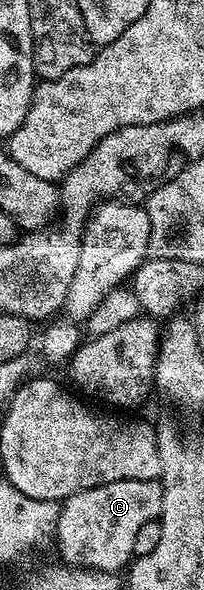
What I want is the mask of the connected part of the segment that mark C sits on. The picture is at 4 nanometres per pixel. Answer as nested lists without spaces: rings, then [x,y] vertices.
[[[115,480],[111,484],[76,490],[59,506],[55,539],[57,538],[57,550],[61,553],[60,561],[90,572],[112,574],[124,571],[134,557],[135,536],[139,533],[139,528],[143,524],[160,519],[162,504],[163,488],[157,480]]]

